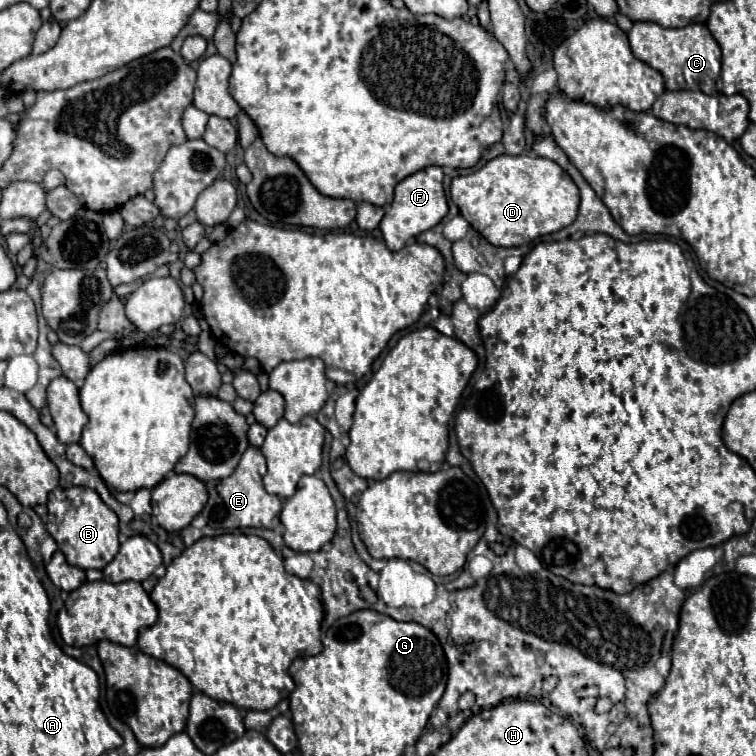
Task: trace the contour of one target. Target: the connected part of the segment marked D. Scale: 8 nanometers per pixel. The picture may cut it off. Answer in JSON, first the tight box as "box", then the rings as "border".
{"box":[451,155,579,247],"border":[[[499,155],[479,171],[451,181],[451,199],[467,223],[495,247],[519,247],[555,233],[575,221],[579,189],[551,159],[533,155]]]}

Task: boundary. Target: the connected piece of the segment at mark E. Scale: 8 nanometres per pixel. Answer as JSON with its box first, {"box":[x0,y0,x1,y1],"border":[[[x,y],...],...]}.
{"box":[203,447,283,529],"border":[[[249,447],[227,479],[209,481],[209,501],[203,509],[203,517],[207,519],[207,525],[213,529],[243,529],[243,527],[261,527],[261,529],[275,529],[279,525],[279,515],[283,509],[283,503],[277,495],[269,495],[263,487],[263,475],[265,475],[265,457],[257,447]]]}

